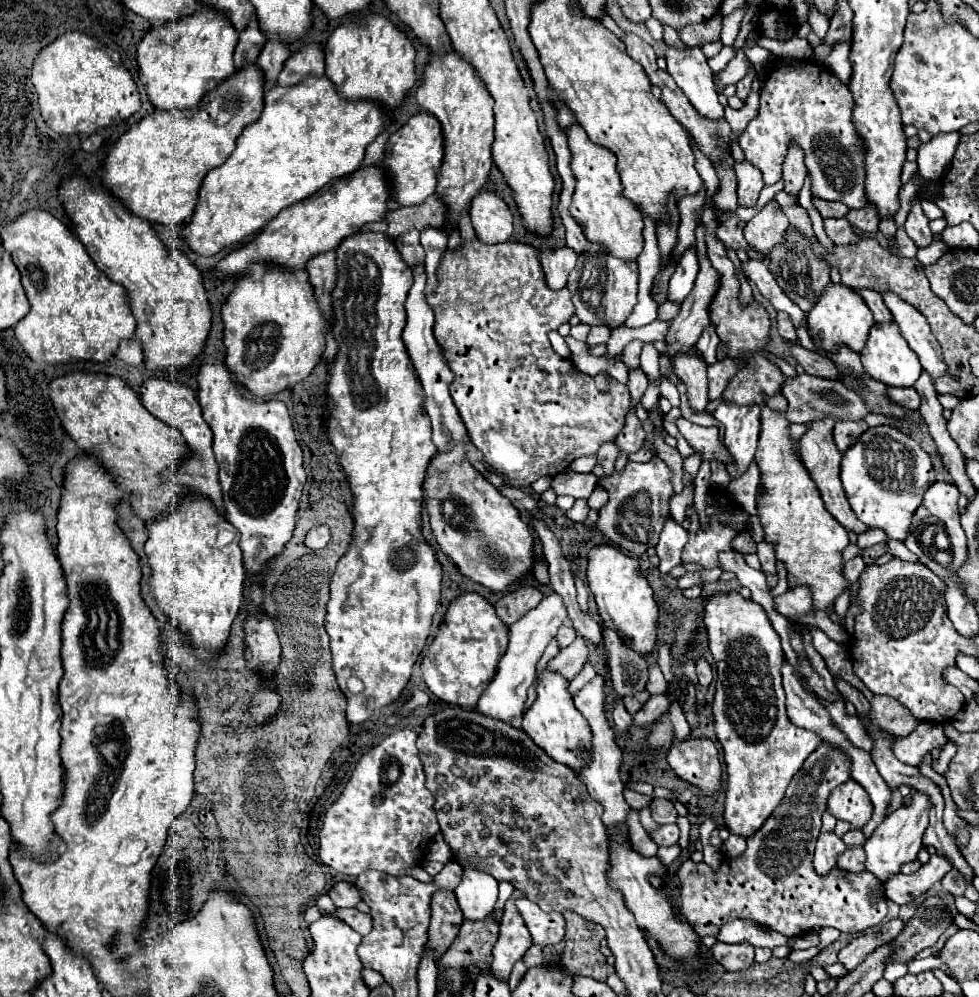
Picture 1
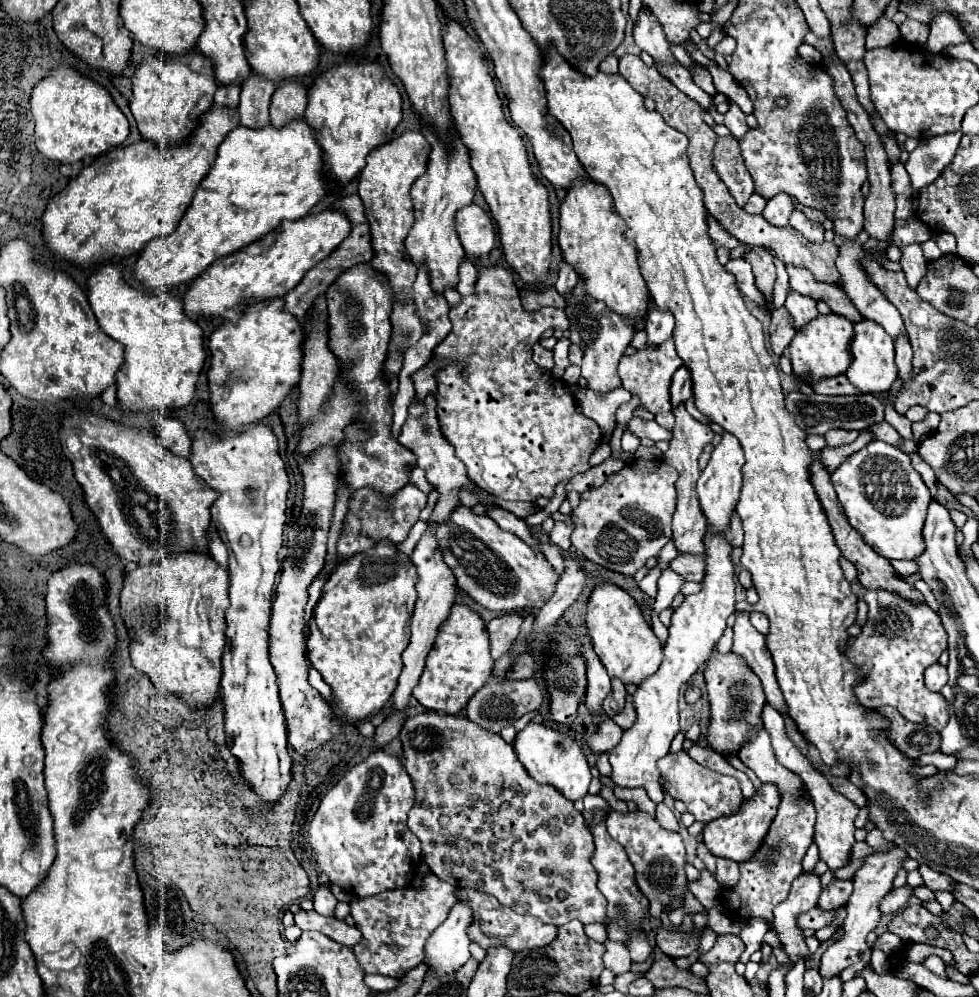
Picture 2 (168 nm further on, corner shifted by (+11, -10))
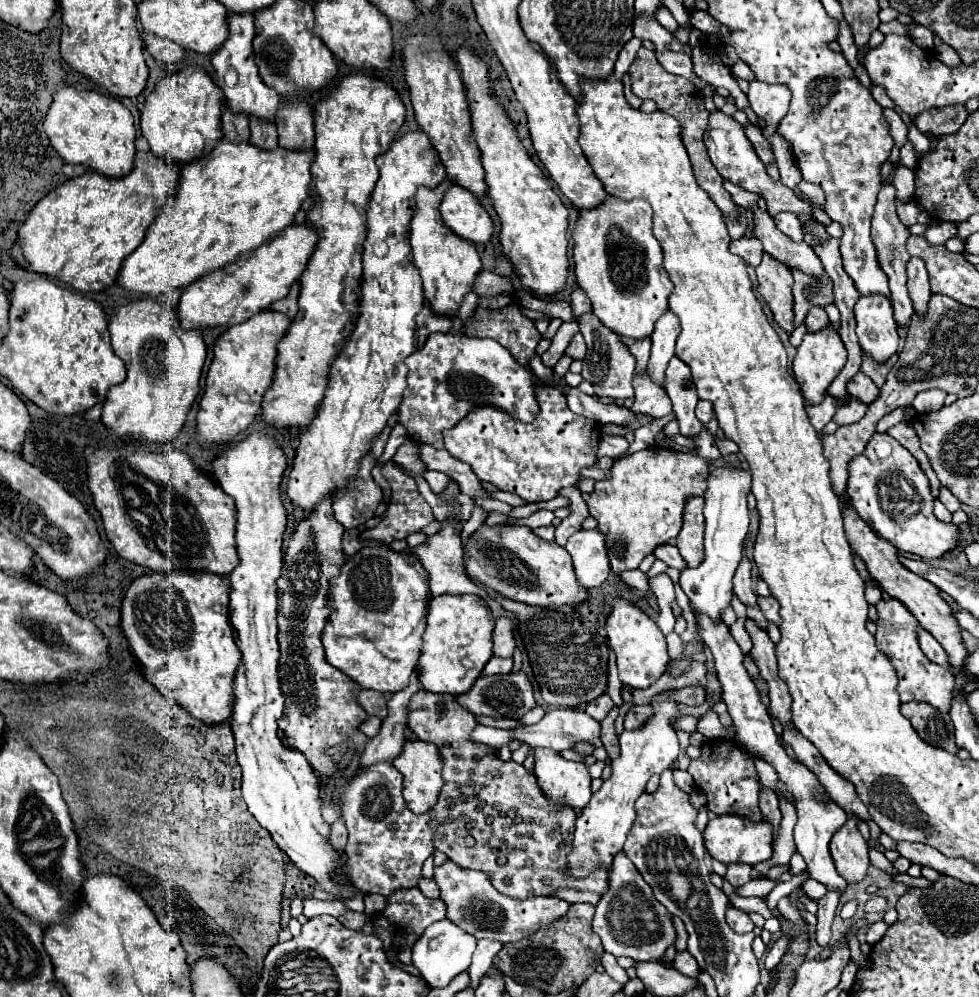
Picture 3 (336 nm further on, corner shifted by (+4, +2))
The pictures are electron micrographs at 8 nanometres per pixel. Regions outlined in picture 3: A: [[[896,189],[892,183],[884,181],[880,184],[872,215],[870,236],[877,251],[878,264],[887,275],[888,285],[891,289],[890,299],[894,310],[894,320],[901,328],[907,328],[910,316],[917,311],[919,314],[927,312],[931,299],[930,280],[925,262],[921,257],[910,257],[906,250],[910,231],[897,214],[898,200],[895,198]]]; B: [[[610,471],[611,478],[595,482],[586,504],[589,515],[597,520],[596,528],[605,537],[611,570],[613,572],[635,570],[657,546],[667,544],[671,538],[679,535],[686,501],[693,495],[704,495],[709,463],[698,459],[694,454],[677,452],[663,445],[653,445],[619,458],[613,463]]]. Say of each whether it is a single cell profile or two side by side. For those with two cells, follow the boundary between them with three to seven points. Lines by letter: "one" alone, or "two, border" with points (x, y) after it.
A: two, border (910, 257), (905, 264), (906, 288), (914, 310)
B: one

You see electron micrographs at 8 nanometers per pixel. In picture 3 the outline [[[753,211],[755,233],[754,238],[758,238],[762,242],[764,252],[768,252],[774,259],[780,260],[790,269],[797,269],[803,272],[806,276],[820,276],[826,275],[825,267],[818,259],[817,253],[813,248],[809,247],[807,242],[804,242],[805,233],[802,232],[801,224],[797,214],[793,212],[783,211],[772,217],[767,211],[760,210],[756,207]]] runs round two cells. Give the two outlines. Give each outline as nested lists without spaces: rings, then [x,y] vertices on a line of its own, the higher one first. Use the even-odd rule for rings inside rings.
[[[756,207],[753,211],[755,233],[754,238],[762,242],[764,252],[768,252],[774,259],[780,260],[790,269],[797,269],[806,276],[826,275],[825,267],[818,259],[817,253],[809,247],[807,242],[794,242],[783,234],[775,224],[774,217],[767,211]]]
[[[783,211],[779,212],[774,216],[775,224],[777,228],[789,236],[789,239],[794,240],[794,242],[804,241],[805,233],[802,232],[801,224],[797,214],[793,212]]]

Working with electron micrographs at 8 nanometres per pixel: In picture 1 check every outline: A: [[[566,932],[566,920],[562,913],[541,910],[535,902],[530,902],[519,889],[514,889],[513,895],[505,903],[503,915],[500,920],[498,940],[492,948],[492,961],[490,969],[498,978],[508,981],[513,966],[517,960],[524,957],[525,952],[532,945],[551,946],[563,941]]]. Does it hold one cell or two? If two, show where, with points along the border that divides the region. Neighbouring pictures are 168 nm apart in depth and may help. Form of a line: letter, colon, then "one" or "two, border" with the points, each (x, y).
A: two, border (525, 898), (519, 898), (515, 905), (524, 925), (530, 933), (532, 944)

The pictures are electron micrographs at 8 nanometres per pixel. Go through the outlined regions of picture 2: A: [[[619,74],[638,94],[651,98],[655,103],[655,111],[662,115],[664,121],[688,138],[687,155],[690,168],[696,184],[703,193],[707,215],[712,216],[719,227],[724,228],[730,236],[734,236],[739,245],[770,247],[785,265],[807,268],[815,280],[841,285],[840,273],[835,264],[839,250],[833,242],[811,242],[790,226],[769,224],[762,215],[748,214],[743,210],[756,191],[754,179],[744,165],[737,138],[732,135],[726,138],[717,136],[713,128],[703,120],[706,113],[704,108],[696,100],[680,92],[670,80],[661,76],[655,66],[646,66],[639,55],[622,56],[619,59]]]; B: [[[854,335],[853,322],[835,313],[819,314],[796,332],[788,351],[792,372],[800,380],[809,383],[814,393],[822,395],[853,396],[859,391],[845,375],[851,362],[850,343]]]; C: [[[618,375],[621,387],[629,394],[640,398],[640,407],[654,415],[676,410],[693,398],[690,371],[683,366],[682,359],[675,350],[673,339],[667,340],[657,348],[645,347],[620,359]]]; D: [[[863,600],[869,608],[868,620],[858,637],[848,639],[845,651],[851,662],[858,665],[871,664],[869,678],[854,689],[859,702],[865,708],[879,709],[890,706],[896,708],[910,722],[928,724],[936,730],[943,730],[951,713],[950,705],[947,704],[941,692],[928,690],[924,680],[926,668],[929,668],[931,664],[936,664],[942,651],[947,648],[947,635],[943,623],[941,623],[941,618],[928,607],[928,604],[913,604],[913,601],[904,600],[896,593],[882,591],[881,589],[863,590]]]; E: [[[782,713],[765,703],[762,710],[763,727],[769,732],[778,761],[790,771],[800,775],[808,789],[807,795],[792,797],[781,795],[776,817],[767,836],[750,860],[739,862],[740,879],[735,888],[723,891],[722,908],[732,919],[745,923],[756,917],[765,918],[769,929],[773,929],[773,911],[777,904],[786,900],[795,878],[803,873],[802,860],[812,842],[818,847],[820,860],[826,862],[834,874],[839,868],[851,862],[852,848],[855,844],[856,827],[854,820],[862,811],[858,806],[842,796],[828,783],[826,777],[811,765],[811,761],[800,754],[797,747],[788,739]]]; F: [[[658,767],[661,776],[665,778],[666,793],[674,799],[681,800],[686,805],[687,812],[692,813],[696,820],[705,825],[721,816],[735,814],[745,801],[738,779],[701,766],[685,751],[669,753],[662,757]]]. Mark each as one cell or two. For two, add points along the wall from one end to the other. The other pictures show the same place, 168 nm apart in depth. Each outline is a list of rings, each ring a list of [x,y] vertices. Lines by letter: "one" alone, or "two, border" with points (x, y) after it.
A: two, border (717, 136), (712, 148), (712, 167), (729, 194), (742, 208)
B: two, border (844, 374), (840, 373), (831, 377), (824, 377), (810, 384)
C: two, border (682, 364), (670, 377), (669, 404), (671, 410)
D: one
E: two, border (808, 794), (816, 814), (812, 836), (813, 841)
F: one

